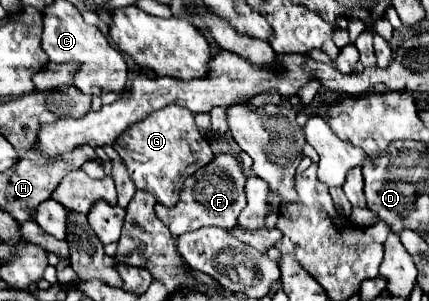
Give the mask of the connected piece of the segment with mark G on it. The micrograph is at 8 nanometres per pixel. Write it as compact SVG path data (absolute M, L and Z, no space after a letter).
M176 104L156 110L146 120L140 120L130 130L124 130L112 148L126 164L136 190L150 192L156 202L164 206L176 204L184 180L214 158L210 144L194 124L194 114Z

